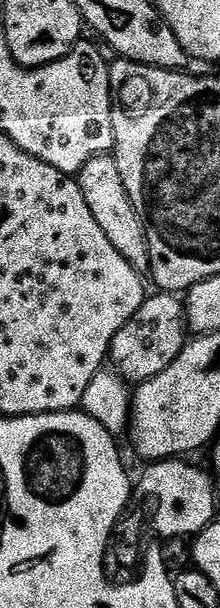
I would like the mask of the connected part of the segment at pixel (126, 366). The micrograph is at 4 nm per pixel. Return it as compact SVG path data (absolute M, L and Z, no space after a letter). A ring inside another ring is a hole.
M155 292L155 295L144 297L141 308L113 336L113 344L109 355L109 362L114 373L118 374L124 382L128 384L138 384L148 382L153 376L165 372L173 360L179 358L179 353L189 341L189 331L187 329L187 316L185 313L185 302L182 297L174 293Z

